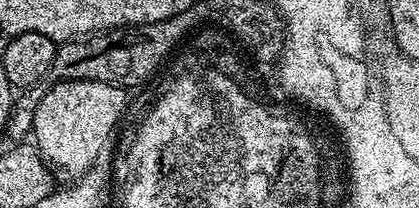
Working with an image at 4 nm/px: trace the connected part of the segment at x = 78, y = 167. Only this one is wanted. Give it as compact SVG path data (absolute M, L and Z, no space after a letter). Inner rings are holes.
M55 82L39 100L33 114L31 138L42 158L54 171L62 170L73 180L91 168L98 147L114 133L117 121L125 110L126 91L112 82Z

